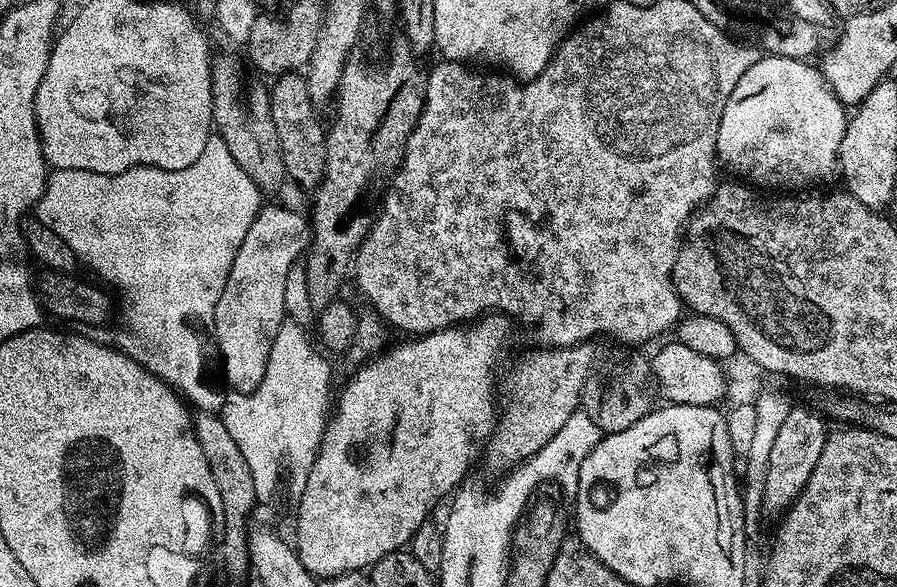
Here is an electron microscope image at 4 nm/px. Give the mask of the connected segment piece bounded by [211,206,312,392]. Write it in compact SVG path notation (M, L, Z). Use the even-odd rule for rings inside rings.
M261 207L250 230L246 230L246 238L242 238L242 246L238 246L222 298L218 298L218 306L212 315L214 348L224 359L224 376L231 391L254 391L266 373L270 348L285 316L283 287L286 276L307 253L311 242L309 217L292 208Z

